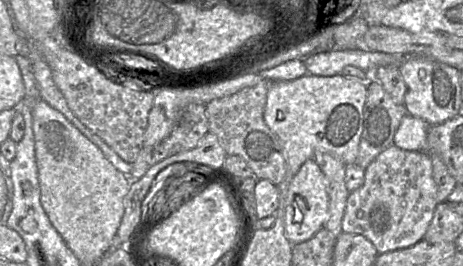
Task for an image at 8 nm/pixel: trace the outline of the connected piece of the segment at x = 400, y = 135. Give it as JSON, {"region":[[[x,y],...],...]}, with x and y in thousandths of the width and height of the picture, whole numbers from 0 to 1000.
{"region":[[[877,429],[855,489],[849,545],[881,568],[920,568],[927,470],[911,447]]]}

